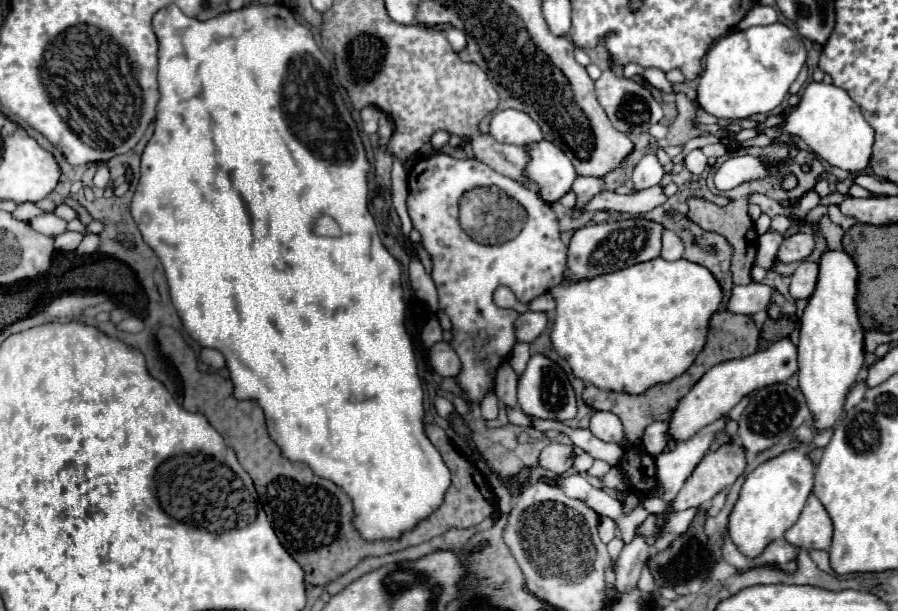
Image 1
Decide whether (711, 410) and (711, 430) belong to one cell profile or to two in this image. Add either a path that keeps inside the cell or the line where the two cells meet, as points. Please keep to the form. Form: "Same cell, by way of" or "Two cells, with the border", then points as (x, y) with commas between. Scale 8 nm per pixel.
Two cells, with the border (671, 443), (691, 440), (691, 437), (698, 434), (708, 424), (713, 424), (716, 420), (728, 414), (744, 396), (751, 395)

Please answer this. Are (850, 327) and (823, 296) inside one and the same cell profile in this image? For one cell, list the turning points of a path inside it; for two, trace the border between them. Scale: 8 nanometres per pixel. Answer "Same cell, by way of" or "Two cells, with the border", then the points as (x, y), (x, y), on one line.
Same cell, by way of (839, 314)

